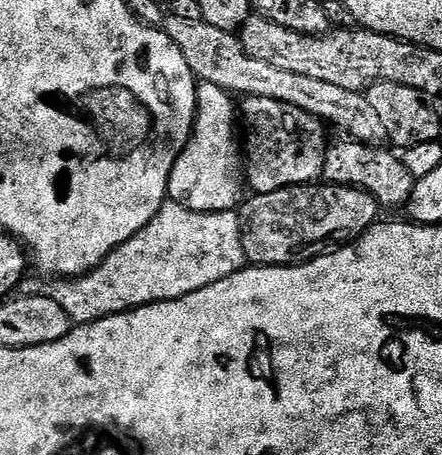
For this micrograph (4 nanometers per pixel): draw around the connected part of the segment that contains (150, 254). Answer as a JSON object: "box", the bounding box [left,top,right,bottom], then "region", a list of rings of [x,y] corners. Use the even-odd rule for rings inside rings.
{"box":[18,200,247,324],"region":[[[166,200],[159,212],[143,229],[122,246],[114,248],[90,274],[76,278],[54,277],[46,280],[44,277],[26,277],[18,286],[20,297],[50,298],[67,312],[70,323],[84,324],[103,320],[107,316],[122,314],[128,310],[137,310],[140,306],[150,306],[156,302],[179,300],[183,296],[191,296],[191,292],[199,292],[235,272],[244,270],[247,263],[243,252],[243,236],[241,235],[242,217],[237,210],[223,212],[199,212],[189,210],[183,204]]]}

